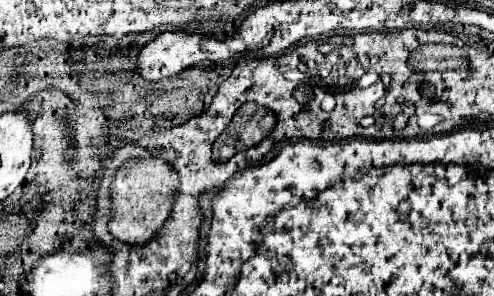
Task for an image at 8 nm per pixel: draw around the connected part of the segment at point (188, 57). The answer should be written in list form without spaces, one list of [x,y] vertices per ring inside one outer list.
[[[161,33],[153,41],[149,41],[139,57],[137,57],[137,69],[143,79],[147,81],[161,81],[165,77],[175,77],[181,71],[205,61],[213,59],[213,53],[217,51],[217,41],[215,39],[205,39],[199,35],[187,35],[187,33]]]

